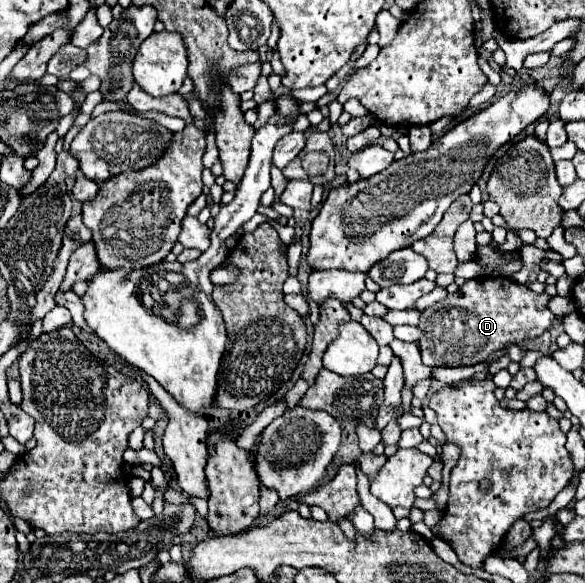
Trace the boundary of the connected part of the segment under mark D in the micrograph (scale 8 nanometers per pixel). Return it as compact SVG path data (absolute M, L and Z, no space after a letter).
M473 278L467 280L459 292L449 294L447 298L435 302L433 306L423 310L419 328L423 330L423 336L419 338L421 358L425 366L467 366L477 364L489 358L491 352L503 348L511 342L521 342L527 338L541 336L553 322L555 314L547 308L549 296L547 294L535 294L527 286L521 286L509 278Z

